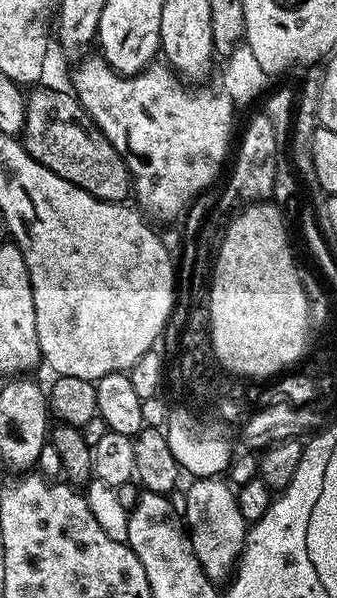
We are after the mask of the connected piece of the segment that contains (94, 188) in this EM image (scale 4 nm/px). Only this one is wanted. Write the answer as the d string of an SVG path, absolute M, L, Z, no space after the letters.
M34 88L25 98L23 144L26 151L43 163L43 167L55 171L59 179L67 179L67 183L75 183L75 187L104 201L124 202L125 196L131 193L131 178L119 151L111 147L72 92L41 88Z

